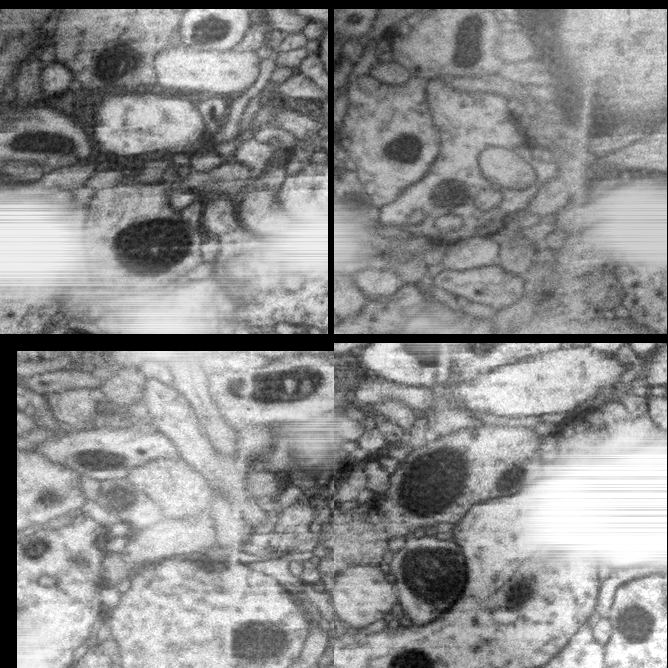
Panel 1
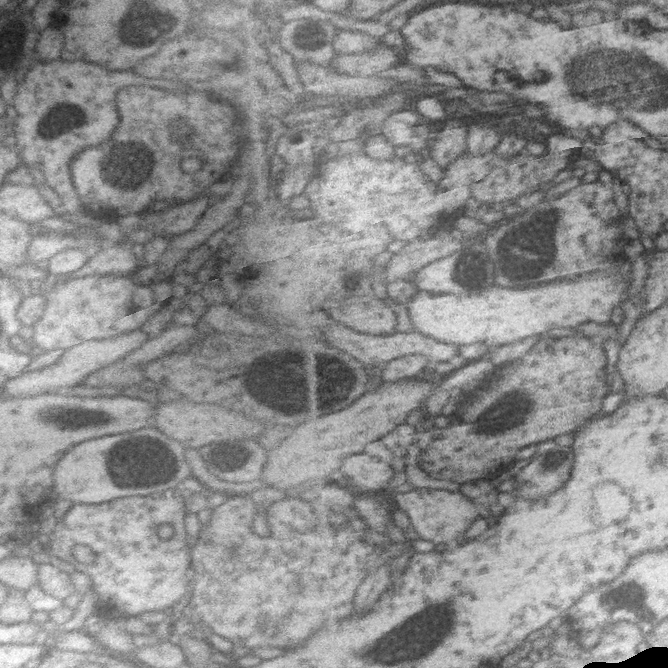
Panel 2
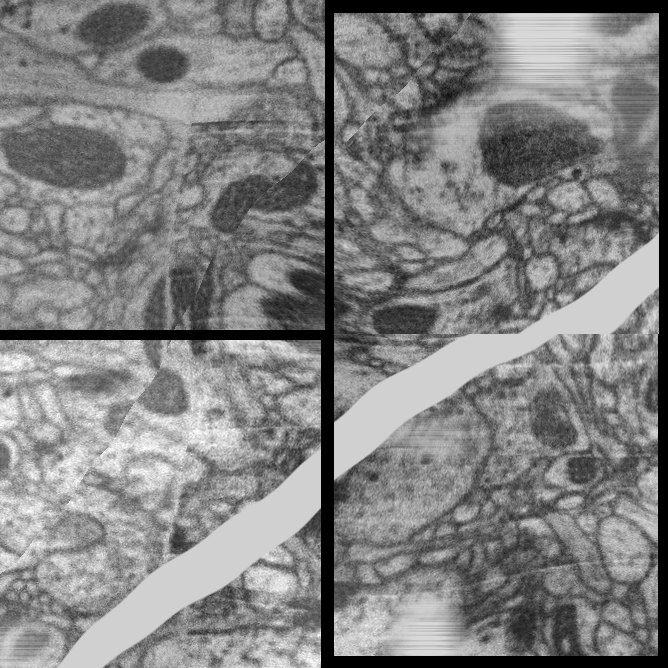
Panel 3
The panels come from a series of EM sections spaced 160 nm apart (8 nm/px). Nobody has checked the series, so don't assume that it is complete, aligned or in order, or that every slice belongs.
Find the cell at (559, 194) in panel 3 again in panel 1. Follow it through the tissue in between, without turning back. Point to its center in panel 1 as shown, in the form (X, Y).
(260, 214)

